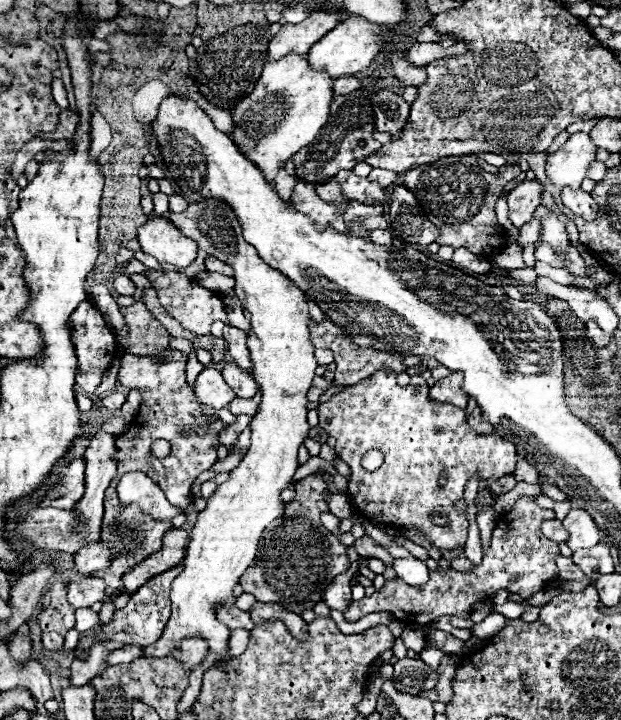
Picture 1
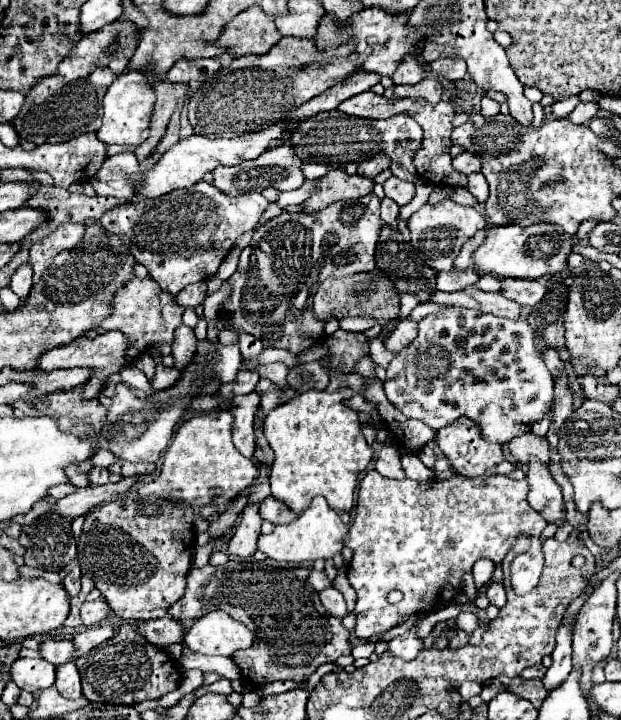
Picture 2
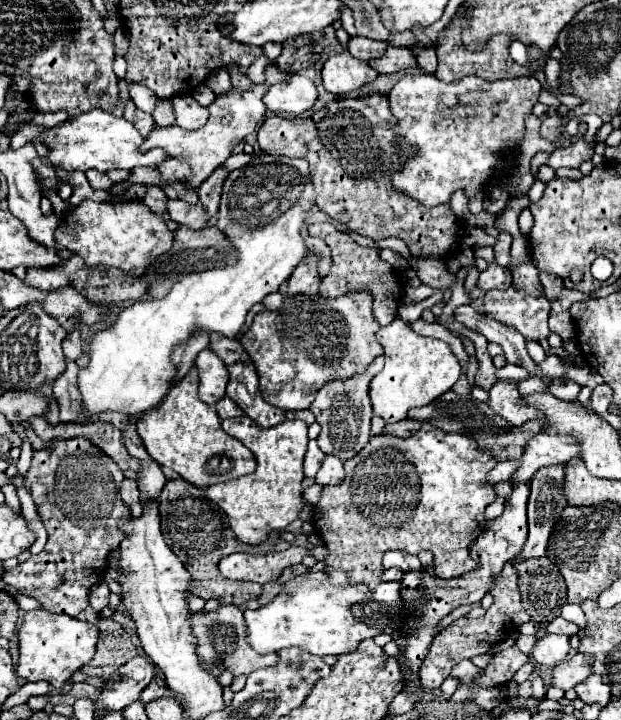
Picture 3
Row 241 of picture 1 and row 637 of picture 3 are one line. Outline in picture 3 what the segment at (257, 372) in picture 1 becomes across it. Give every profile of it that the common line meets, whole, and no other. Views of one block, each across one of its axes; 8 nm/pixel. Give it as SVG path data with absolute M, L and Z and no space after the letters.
M220 606L214 612L192 612L188 616L188 624L196 638L198 658L216 668L228 670L234 676L238 674L248 676L254 670L270 668L278 662L278 654L258 654L246 644L246 624L244 624L242 610L238 606Z

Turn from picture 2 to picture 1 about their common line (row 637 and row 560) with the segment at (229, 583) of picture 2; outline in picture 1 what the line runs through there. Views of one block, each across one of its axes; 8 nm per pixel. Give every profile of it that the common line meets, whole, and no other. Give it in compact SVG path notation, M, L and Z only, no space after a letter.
M318 474L296 480L294 500L300 504L286 504L284 518L262 532L256 560L240 576L240 586L246 594L254 594L262 604L278 604L284 610L300 614L312 610L314 602L318 604L322 600L326 586L350 568L348 548L330 530L320 528L320 514L328 510L324 492L328 492L328 486Z

